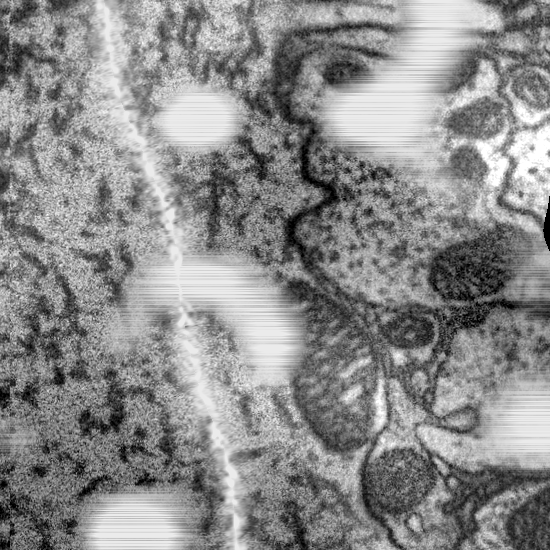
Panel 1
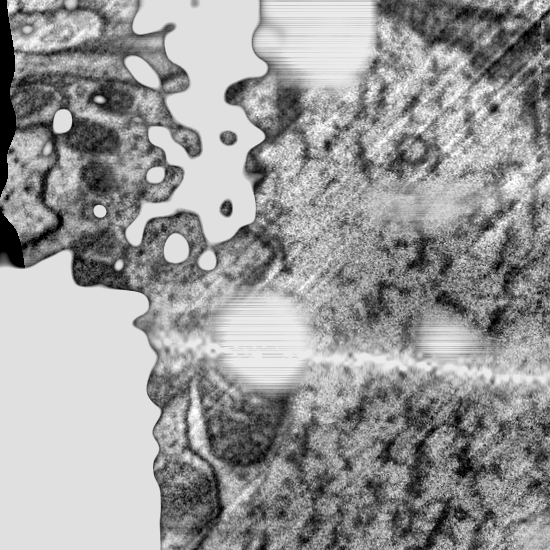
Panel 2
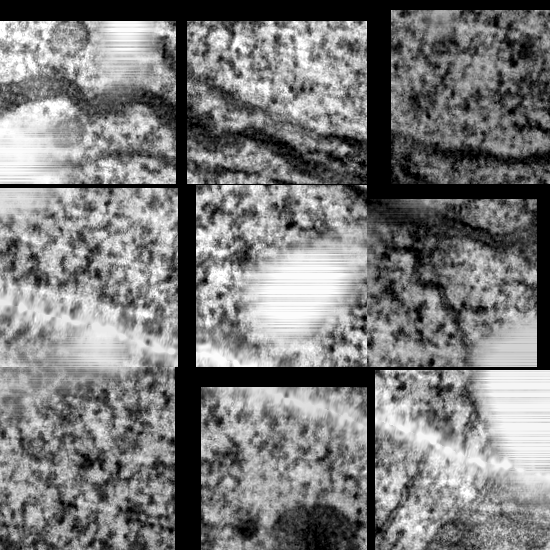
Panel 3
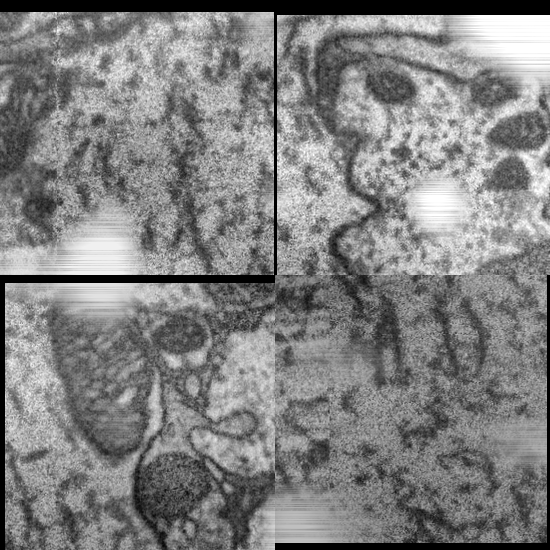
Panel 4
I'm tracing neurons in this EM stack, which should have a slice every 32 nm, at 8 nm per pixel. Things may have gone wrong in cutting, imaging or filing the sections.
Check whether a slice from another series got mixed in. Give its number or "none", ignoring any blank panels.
3

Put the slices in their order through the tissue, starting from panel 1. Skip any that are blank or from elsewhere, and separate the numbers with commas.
1, 4, 2

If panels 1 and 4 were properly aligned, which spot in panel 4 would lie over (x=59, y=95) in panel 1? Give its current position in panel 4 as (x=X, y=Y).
(x=106, y=120)

